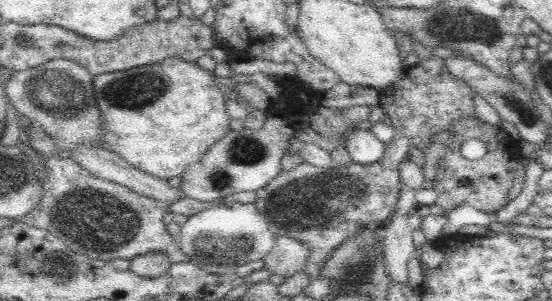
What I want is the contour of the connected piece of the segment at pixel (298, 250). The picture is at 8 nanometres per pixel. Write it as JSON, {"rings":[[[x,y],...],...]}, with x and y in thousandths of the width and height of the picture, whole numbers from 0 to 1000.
{"rings":[[[502,781],[498,797],[500,811],[476,860],[489,904],[522,924],[558,890],[558,864],[565,850],[565,827],[558,814],[538,791],[511,781]]]}

